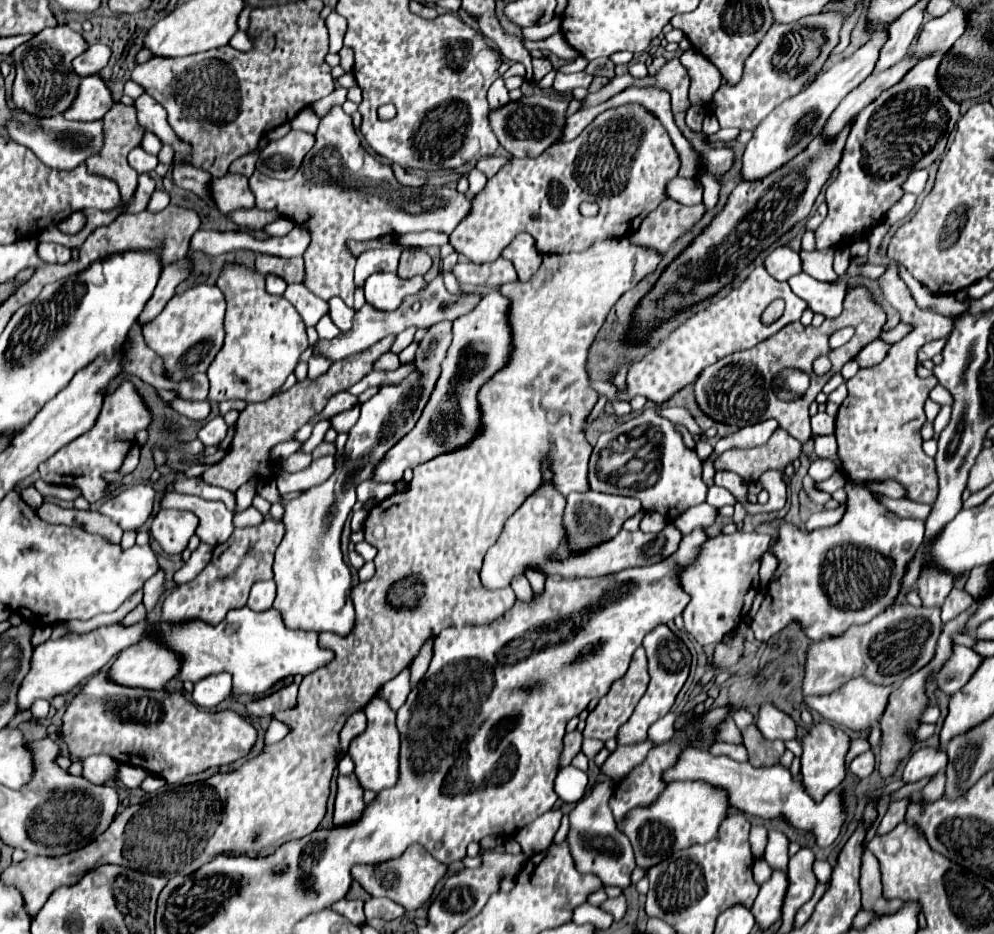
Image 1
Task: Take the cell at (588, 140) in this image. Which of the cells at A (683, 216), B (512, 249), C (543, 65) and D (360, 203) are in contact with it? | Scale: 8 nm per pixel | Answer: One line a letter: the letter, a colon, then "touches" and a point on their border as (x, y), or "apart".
A: touches (648, 214)
B: touches (514, 238)
C: apart
D: touches (464, 217)

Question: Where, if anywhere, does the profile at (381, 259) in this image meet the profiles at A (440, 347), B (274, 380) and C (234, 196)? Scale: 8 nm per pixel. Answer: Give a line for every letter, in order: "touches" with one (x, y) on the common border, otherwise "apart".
A: apart
B: apart
C: apart

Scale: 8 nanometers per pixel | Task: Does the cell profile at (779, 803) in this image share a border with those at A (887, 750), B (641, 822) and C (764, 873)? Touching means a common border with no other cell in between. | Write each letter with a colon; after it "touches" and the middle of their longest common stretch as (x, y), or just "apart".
A: apart
B: touches (704, 782)
C: apart

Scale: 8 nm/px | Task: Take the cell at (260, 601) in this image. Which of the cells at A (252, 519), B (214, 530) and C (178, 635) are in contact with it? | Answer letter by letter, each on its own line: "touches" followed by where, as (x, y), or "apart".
A: apart
B: apart
C: touches (257, 611)

